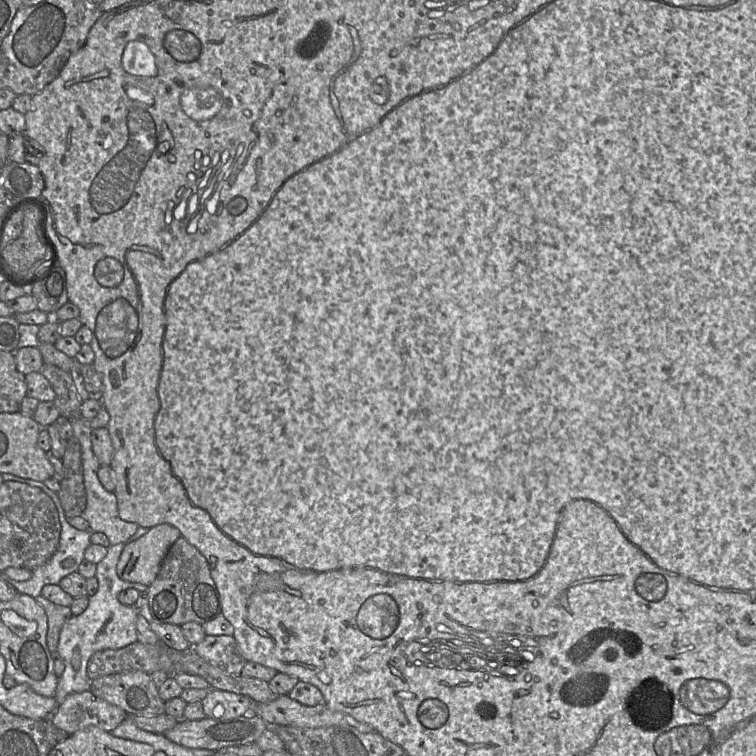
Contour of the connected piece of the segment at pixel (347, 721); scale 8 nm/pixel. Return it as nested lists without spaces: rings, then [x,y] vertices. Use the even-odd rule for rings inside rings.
[[[288,695],[257,704],[254,713],[258,714],[268,726],[291,726],[297,728],[319,728],[335,725],[349,725],[362,733],[373,732],[373,727],[358,722],[351,716],[330,709],[324,702],[307,706]]]

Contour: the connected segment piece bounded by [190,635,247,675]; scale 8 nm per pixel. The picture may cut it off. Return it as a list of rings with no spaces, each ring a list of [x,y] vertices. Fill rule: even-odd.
[[[206,635],[200,643],[190,647],[204,660],[231,675],[240,675],[247,662],[240,654],[233,636]]]

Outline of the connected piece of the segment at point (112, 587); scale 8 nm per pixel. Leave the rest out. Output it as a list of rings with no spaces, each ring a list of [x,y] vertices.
[[[124,543],[108,547],[107,555],[97,563],[97,592],[89,596],[89,603],[85,611],[76,616],[72,615],[61,629],[57,654],[64,659],[66,667],[58,679],[55,693],[57,705],[62,704],[66,697],[72,693],[91,689],[91,680],[87,674],[87,667],[91,656],[95,652],[123,648],[138,641],[136,620],[139,610],[134,605],[127,606],[122,604],[119,601],[119,594],[129,588],[134,588],[139,592],[146,591],[146,586],[125,581],[118,576],[117,564],[124,547]]]

